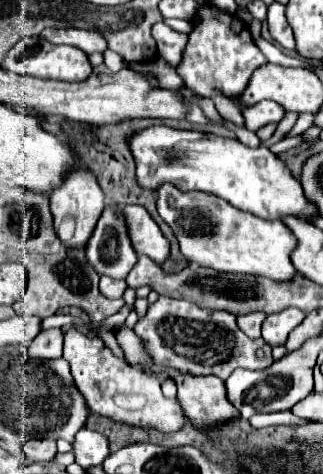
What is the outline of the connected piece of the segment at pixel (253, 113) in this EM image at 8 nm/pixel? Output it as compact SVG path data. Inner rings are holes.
M260 101L252 107L240 107L244 117L244 127L248 131L258 131L266 123L280 123L284 117L284 109L272 101Z

